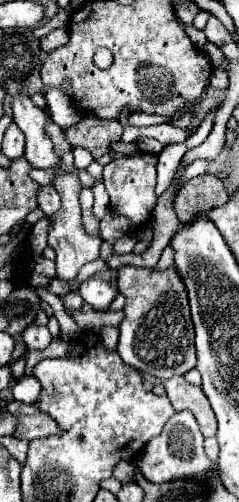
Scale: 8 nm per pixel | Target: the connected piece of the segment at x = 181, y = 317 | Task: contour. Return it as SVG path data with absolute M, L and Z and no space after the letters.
M123 265L117 269L117 287L119 293L127 297L125 303L125 319L119 325L119 345L117 353L121 359L157 379L167 379L173 375L185 375L189 369L195 367L195 345L193 345L193 323L189 313L189 301L183 281L179 279L179 273L175 273L175 267L169 267L163 273L155 273L153 269L131 269L131 265Z

